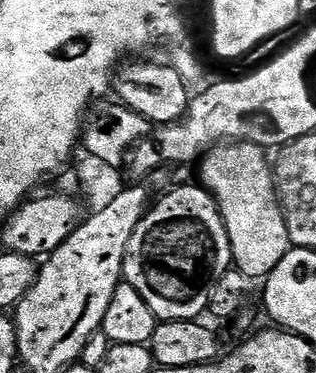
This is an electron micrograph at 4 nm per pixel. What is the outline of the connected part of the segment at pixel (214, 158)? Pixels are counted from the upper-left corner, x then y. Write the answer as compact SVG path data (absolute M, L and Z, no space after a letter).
M253 142L224 143L208 151L200 163L202 185L216 200L227 228L229 242L232 244L233 264L236 264L238 268L235 268L242 277L245 275L258 280L268 277L275 265L279 264L286 252L291 249L285 214L282 212L280 198L277 195L276 177L265 154L267 154L266 149Z

